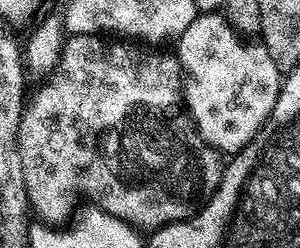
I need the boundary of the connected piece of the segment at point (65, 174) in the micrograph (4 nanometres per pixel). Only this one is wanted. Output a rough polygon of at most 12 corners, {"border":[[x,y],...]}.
{"border":[[70,36],[18,131],[31,209],[139,230],[206,168],[166,129],[173,55]]}

